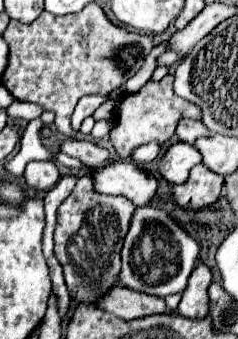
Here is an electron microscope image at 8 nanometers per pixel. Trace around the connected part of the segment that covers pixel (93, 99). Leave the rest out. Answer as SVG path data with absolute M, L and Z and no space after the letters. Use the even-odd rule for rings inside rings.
M87 94L87 96L83 96L83 98L77 102L75 112L73 112L73 116L71 116L73 130L77 132L79 126L81 126L81 122L83 122L87 116L93 116L93 112L95 112L105 100L109 100L109 96L105 96L105 94Z

